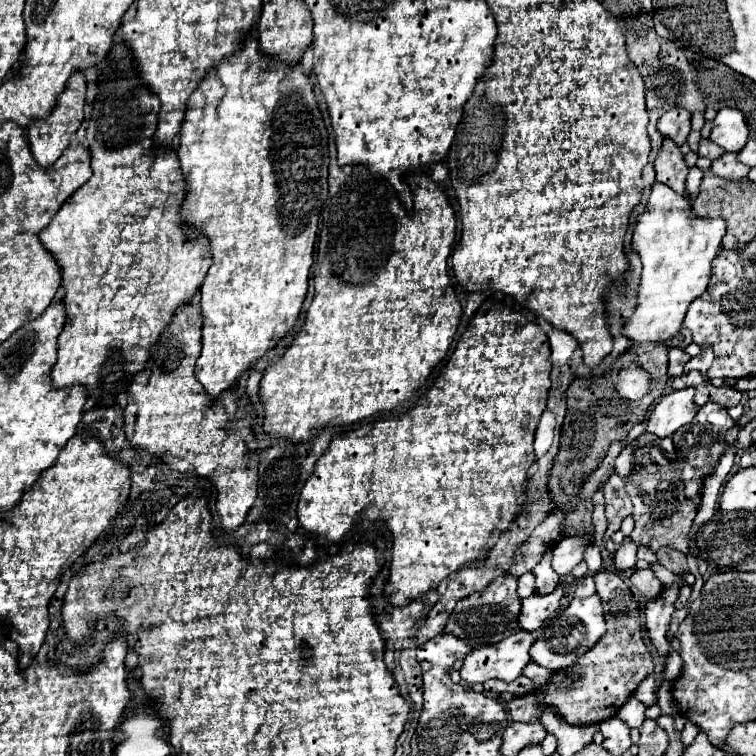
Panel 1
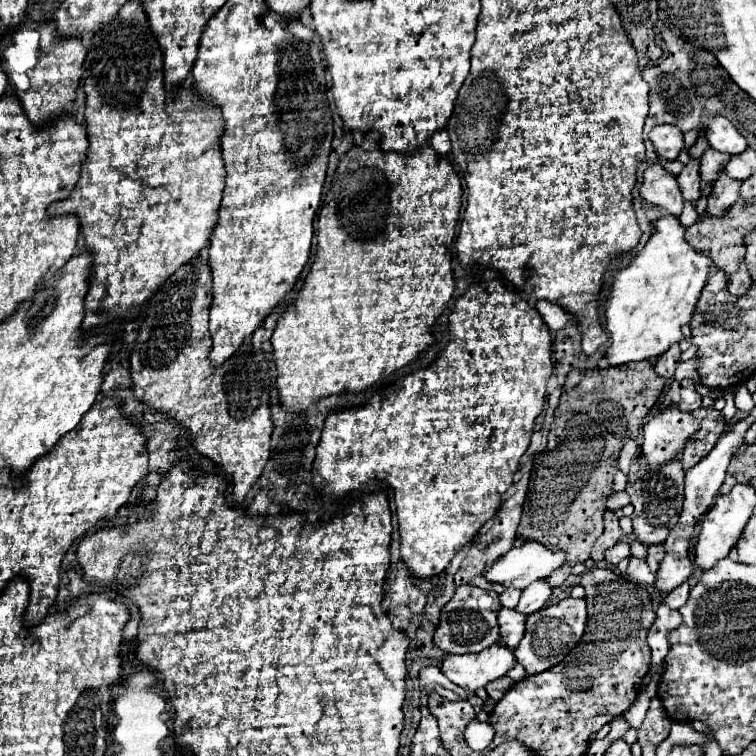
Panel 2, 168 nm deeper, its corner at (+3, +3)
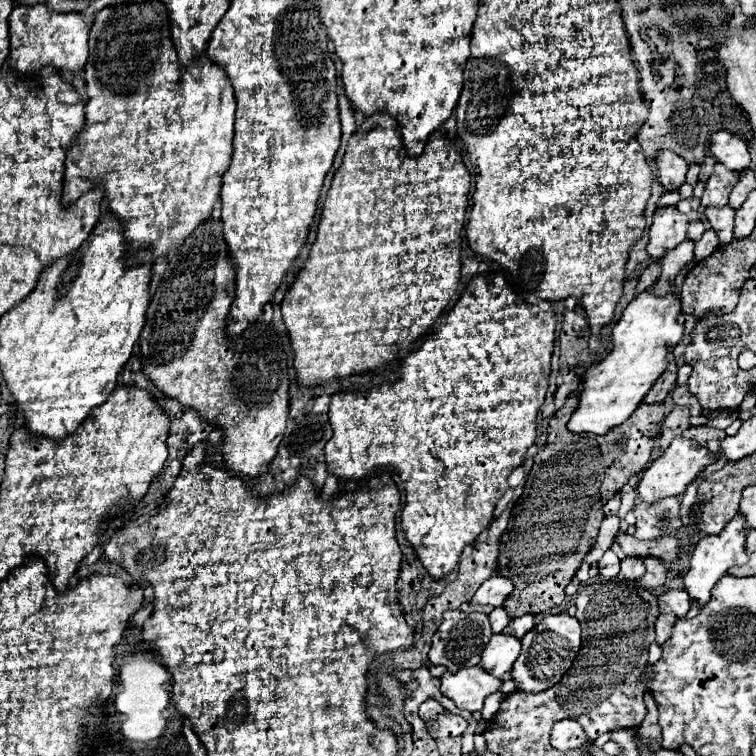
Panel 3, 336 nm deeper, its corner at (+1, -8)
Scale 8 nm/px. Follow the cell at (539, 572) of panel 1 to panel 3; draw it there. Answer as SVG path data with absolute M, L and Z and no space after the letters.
M521 616L521 618L515 618L509 622L509 626L503 630L503 634L511 634L511 636L517 636L517 638L523 638L527 634L529 628L535 626L535 616Z

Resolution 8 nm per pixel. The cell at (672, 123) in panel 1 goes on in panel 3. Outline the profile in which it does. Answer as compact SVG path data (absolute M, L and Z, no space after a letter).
M669 150L659 152L657 158L653 160L653 166L657 170L659 182L663 184L663 188L667 192L679 190L679 186L685 182L685 174L689 168L689 164L681 156L677 156L675 152L669 152Z

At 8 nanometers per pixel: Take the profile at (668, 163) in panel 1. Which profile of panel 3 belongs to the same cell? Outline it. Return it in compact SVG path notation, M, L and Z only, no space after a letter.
M675 206L657 208L653 214L653 222L649 226L649 244L647 254L653 260L665 256L665 252L677 248L685 240L687 234L687 220Z

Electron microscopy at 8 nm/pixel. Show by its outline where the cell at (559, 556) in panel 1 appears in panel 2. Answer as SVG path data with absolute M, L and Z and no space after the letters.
M525 541L499 557L495 565L485 573L485 577L507 587L525 589L535 579L549 577L565 561L567 557L563 549L547 547L537 541Z

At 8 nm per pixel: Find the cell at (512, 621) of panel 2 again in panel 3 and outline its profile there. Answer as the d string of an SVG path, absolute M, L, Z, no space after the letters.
M493 634L489 644L485 646L485 652L481 652L481 666L487 668L493 676L503 676L505 672L511 672L515 658L519 656L521 640L505 634Z

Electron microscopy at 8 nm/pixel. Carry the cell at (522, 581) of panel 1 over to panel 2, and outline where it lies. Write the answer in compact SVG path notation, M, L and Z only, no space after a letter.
M509 587L509 589L505 589L505 591L501 593L501 605L503 605L503 607L517 607L519 597L521 597L521 591Z

